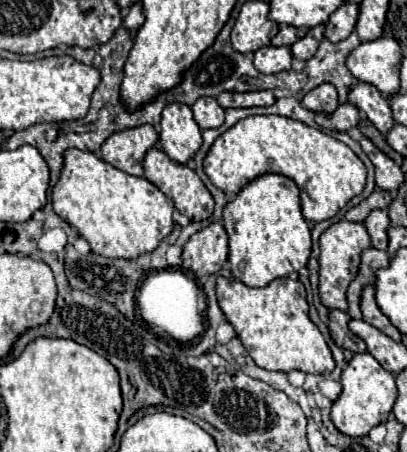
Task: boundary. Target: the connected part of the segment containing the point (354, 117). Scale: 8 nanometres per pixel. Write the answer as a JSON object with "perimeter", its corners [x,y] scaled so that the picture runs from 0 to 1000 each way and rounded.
{"perimeter":[[[840,228],[821,250],[801,254],[801,250],[776,250],[771,254],[776,277],[796,281],[796,285],[826,285],[826,290],[855,290],[865,281],[880,277],[885,268],[885,246],[875,237],[865,237],[865,228]]]}

